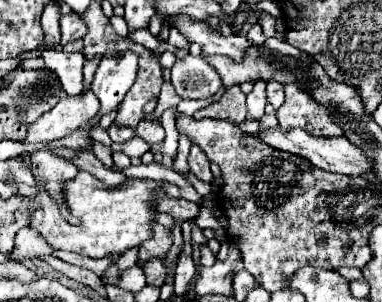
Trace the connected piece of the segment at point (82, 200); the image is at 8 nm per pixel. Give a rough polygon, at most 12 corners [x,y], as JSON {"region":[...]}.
{"region":[[69,180],[71,226],[39,190],[31,228],[57,250],[119,256],[153,236],[163,184]]}

